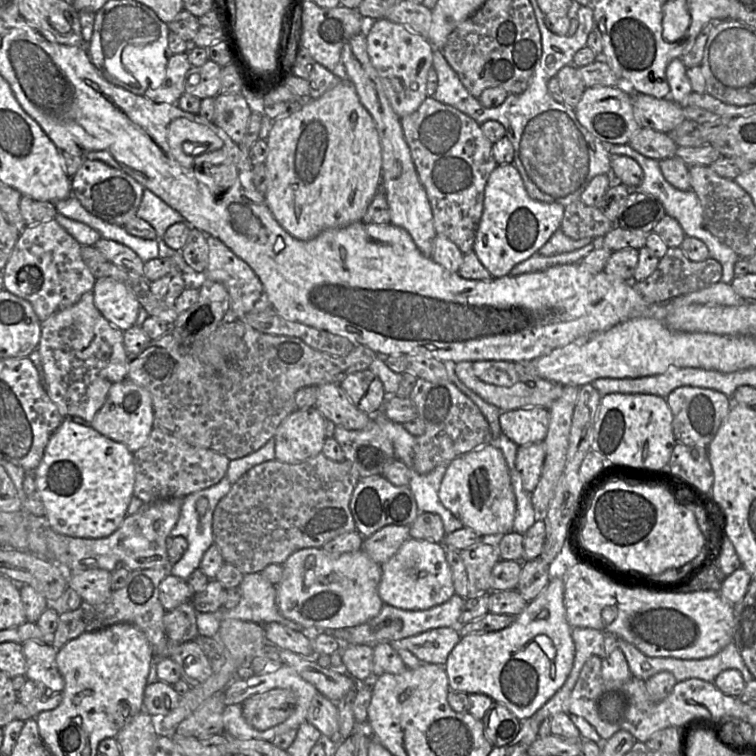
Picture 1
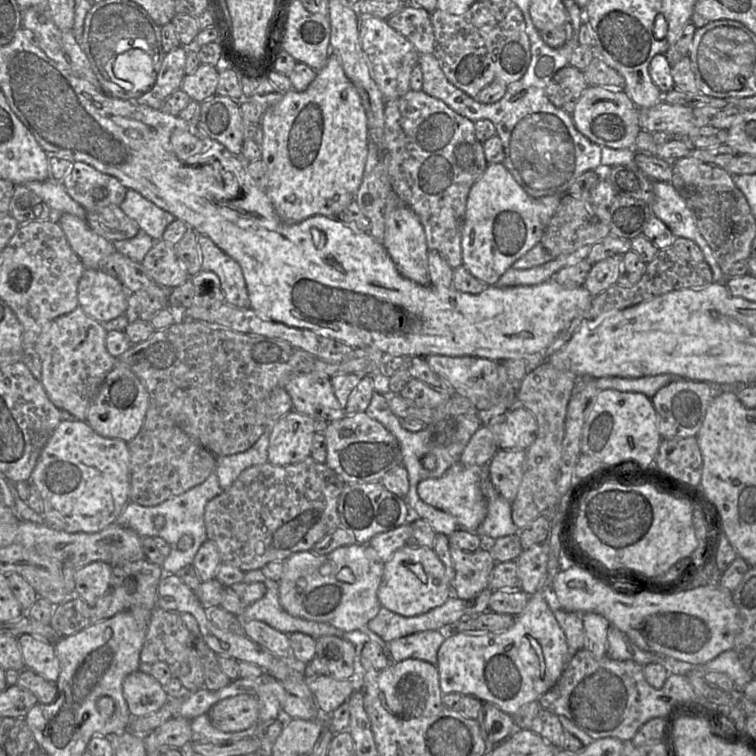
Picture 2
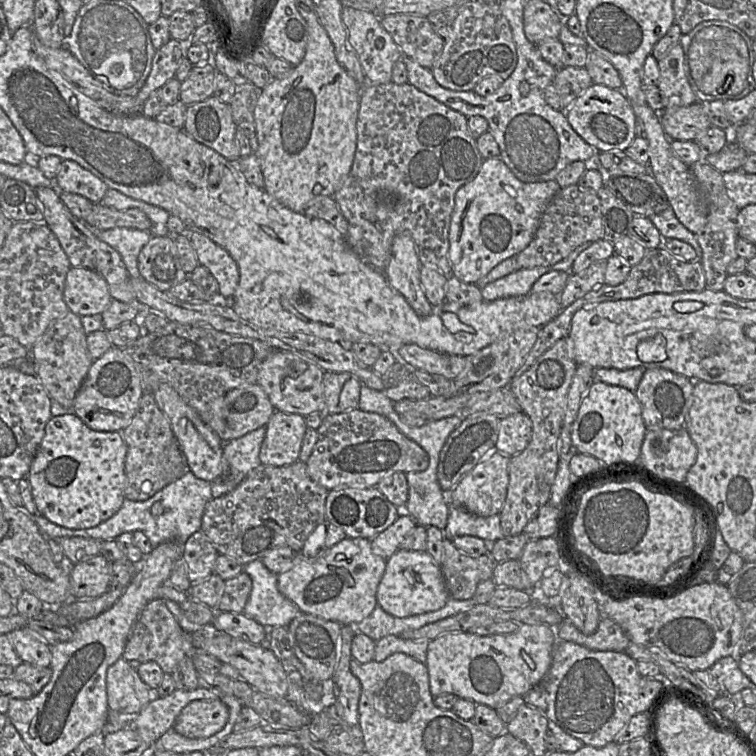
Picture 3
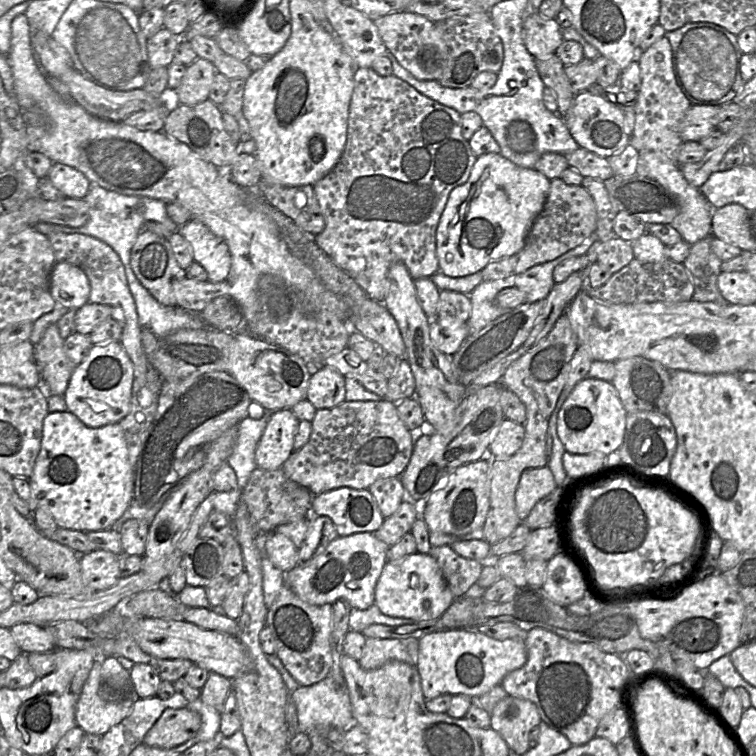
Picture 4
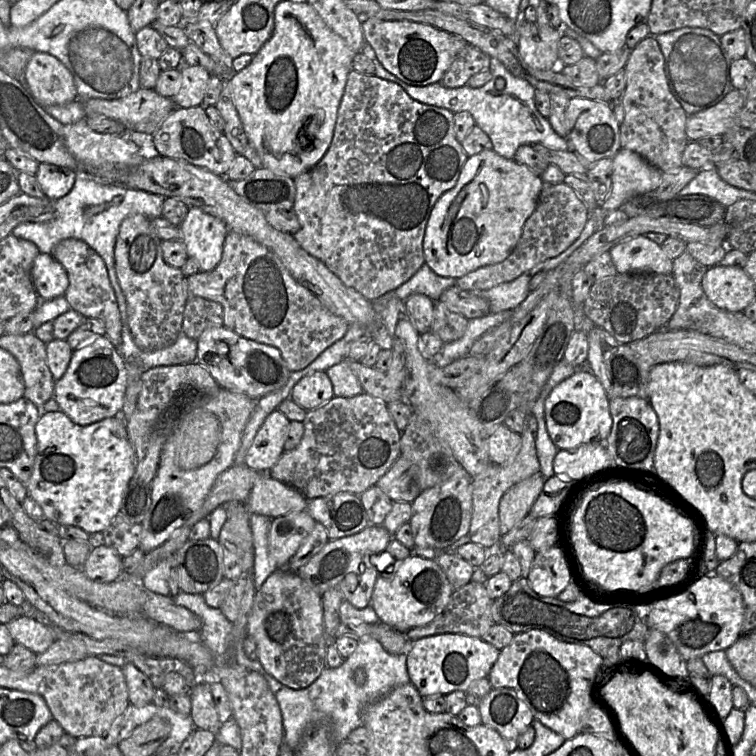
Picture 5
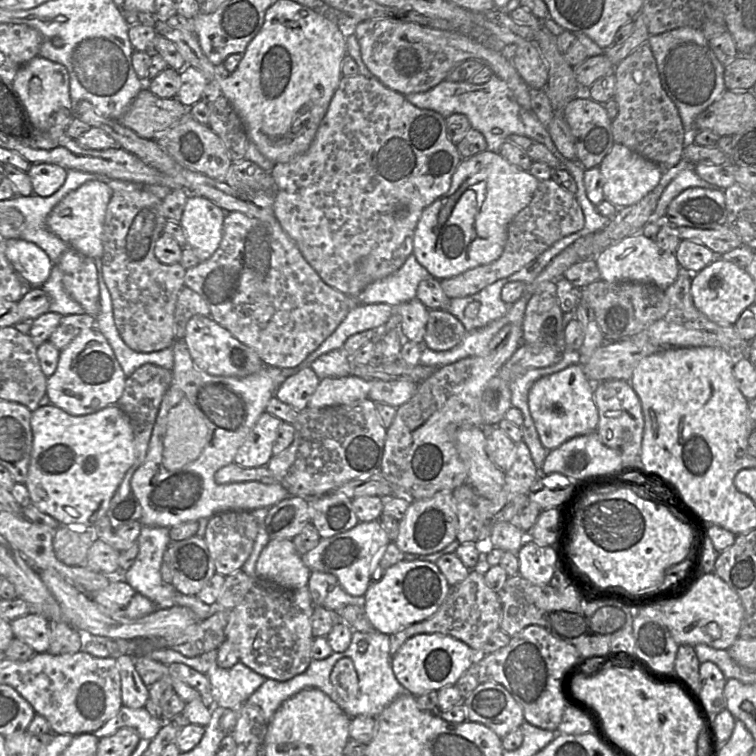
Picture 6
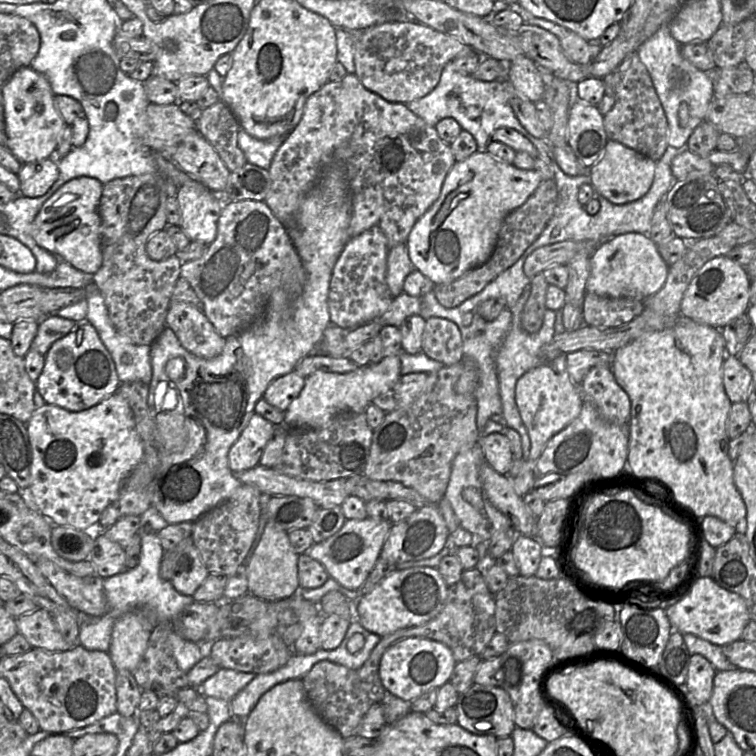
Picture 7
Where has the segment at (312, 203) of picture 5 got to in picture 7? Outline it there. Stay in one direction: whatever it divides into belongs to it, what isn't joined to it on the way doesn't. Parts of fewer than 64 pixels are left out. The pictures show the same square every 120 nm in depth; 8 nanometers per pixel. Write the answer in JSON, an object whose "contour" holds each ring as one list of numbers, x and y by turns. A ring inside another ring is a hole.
{"contour":[[347,73,339,81,327,82,308,97,301,120,272,159,268,169,271,185,264,202,286,228,297,222,302,201,331,157,343,161,347,168,352,202,349,239,377,226,387,238,388,250,406,243,417,220,439,198,444,180,456,162,450,145,439,137,434,126,414,114,405,103,389,102,368,90,354,73]]}

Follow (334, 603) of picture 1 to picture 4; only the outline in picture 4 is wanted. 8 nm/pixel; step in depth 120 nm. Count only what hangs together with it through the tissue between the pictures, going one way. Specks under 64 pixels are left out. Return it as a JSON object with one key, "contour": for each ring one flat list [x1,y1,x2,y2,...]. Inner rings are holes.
{"contour":[[370,532,339,536,310,565,286,572,284,584,301,600,312,605,332,604,341,599,353,609,365,610,374,604,375,586,388,562,388,548]]}

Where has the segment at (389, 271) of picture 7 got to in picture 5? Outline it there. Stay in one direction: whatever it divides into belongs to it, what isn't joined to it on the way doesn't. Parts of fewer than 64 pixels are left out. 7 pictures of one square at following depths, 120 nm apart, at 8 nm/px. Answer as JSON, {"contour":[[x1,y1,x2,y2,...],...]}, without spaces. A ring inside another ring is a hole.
{"contour":[[424,264,408,281,397,287,395,290,384,294,376,300,382,300,385,295,390,293,394,294,402,300,406,299,411,294,419,293,428,296,434,302,436,302,445,290,456,286,457,279,458,278,439,276,428,265]]}

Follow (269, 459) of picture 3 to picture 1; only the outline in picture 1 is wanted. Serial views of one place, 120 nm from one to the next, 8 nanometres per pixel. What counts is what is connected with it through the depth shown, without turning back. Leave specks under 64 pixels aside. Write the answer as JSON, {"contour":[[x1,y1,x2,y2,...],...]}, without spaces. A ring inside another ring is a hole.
{"contour":[[313,407,296,409,278,426,274,435,275,460,296,464,321,453,325,417]]}

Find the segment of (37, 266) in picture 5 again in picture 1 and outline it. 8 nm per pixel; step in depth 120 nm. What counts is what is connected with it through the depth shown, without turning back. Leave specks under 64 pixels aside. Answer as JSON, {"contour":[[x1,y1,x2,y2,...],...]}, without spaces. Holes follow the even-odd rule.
{"contour":[[109,277,99,278,92,293,95,306,113,326,124,332,135,325,142,306,123,283]]}

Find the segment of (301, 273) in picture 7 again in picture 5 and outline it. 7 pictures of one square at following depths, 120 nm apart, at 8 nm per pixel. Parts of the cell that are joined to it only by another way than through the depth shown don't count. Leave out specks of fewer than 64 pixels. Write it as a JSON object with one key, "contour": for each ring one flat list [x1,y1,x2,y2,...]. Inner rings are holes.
{"contour":[[238,232,227,233,218,265,211,271,199,271,187,276,186,285,188,298,198,296,221,304,224,327,247,339,277,348,291,372,308,366,325,349,341,339,349,326,344,318,329,311,315,294,300,284,269,248]]}

